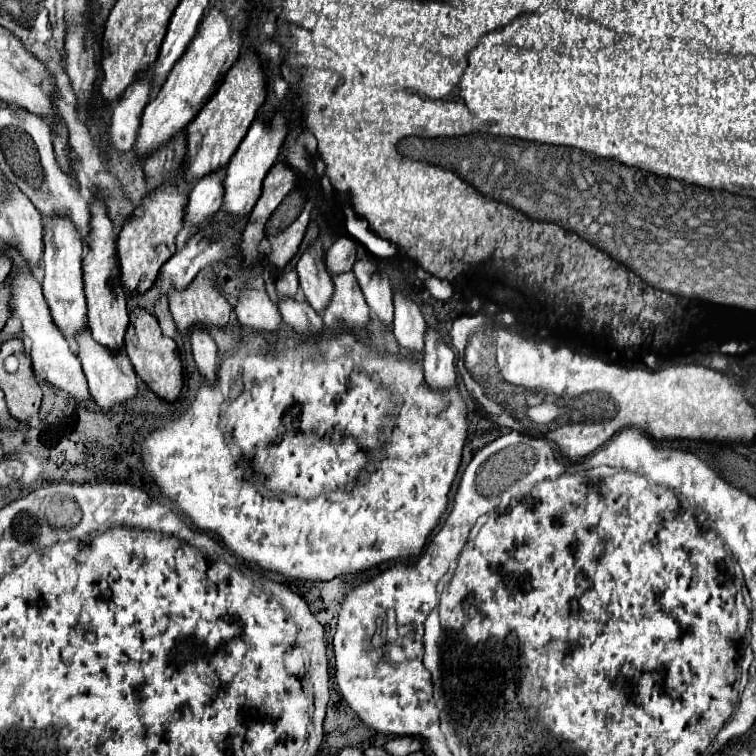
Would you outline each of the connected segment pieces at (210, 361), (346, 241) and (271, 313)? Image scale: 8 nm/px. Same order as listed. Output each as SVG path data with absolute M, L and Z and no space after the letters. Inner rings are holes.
M193 327L191 329L191 347L193 347L193 357L195 363L203 375L203 379L215 381L215 371L217 371L217 345L209 331L205 327Z
M341 237L333 243L333 247L327 251L327 269L331 273L345 273L351 271L353 263L357 259L357 245L351 237Z
M247 287L241 291L235 313L241 321L241 325L253 327L253 329L265 329L265 331L277 331L281 323L281 315L277 311L277 305L269 299L265 289L253 289Z

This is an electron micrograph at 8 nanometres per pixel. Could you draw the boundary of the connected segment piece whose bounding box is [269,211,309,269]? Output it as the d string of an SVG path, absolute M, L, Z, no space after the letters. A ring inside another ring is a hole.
M305 211L303 217L297 217L293 221L293 225L287 227L287 231L279 233L279 235L273 235L271 237L271 263L275 263L277 269L285 267L287 261L297 253L299 249L299 243L303 241L303 235L305 235L305 229L307 229L307 223L309 223L309 213Z

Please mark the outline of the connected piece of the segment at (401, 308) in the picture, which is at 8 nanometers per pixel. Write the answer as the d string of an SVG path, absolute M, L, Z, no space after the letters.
M395 293L395 321L393 321L393 333L405 349L411 353L421 353L423 351L423 337L425 337L425 319L421 315L421 309L415 301L411 301L409 295Z

